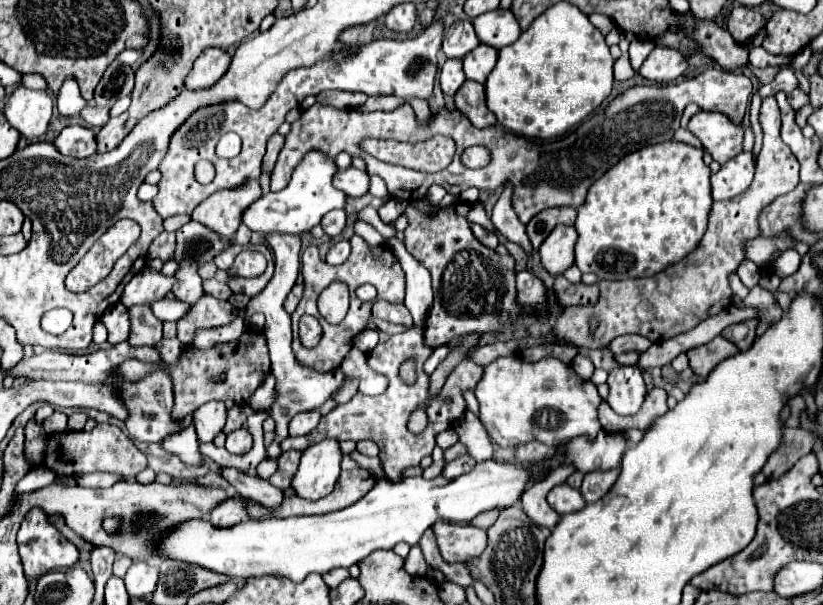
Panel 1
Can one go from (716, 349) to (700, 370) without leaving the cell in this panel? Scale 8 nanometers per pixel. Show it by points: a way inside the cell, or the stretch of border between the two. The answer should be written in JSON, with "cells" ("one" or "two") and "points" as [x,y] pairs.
{"cells":"one","points":[[707,360]]}

